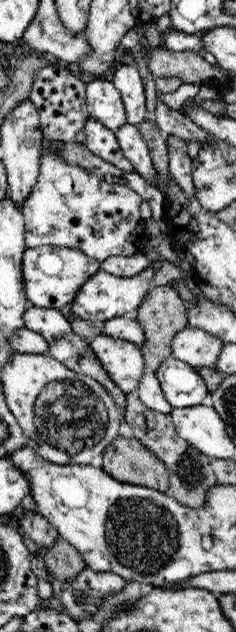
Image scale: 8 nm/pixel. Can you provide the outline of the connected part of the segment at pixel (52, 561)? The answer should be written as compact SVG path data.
M61 537L57 538L57 543L53 547L49 547L43 560L45 560L47 572L51 572L55 578L63 582L74 580L86 566L77 549Z

